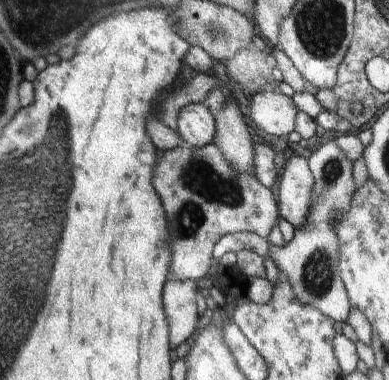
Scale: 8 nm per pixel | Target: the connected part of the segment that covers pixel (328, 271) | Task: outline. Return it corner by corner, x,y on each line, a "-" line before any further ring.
334,139
331,142
322,144
310,158
307,164
312,172
313,197
316,198
314,208
310,208
307,226
302,229
296,229
294,238
291,242
286,243
283,247
270,245
272,262
286,276
292,293
300,304
310,306
324,314
335,322
346,323
351,310
347,291
341,280
339,270
339,241
335,234
335,224
339,221
339,216
349,208
352,196
355,192
353,163
345,157
341,150
337,147

